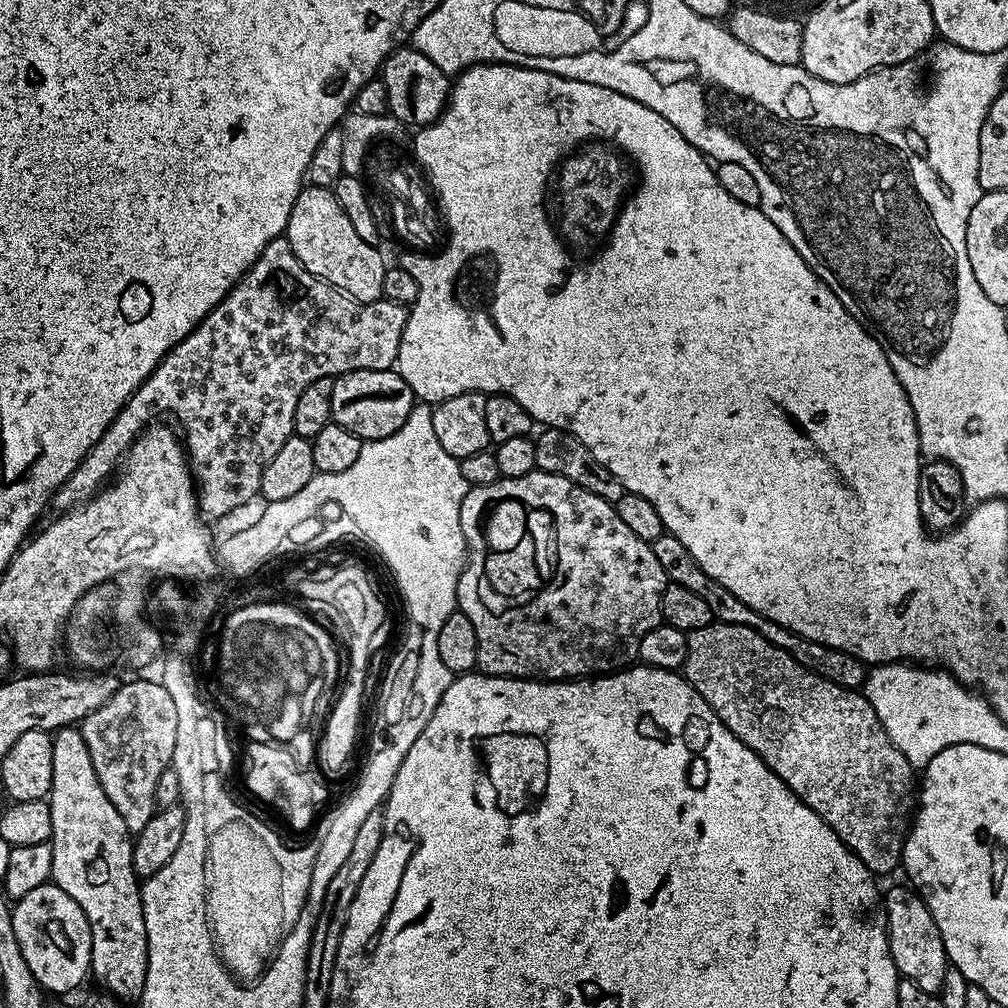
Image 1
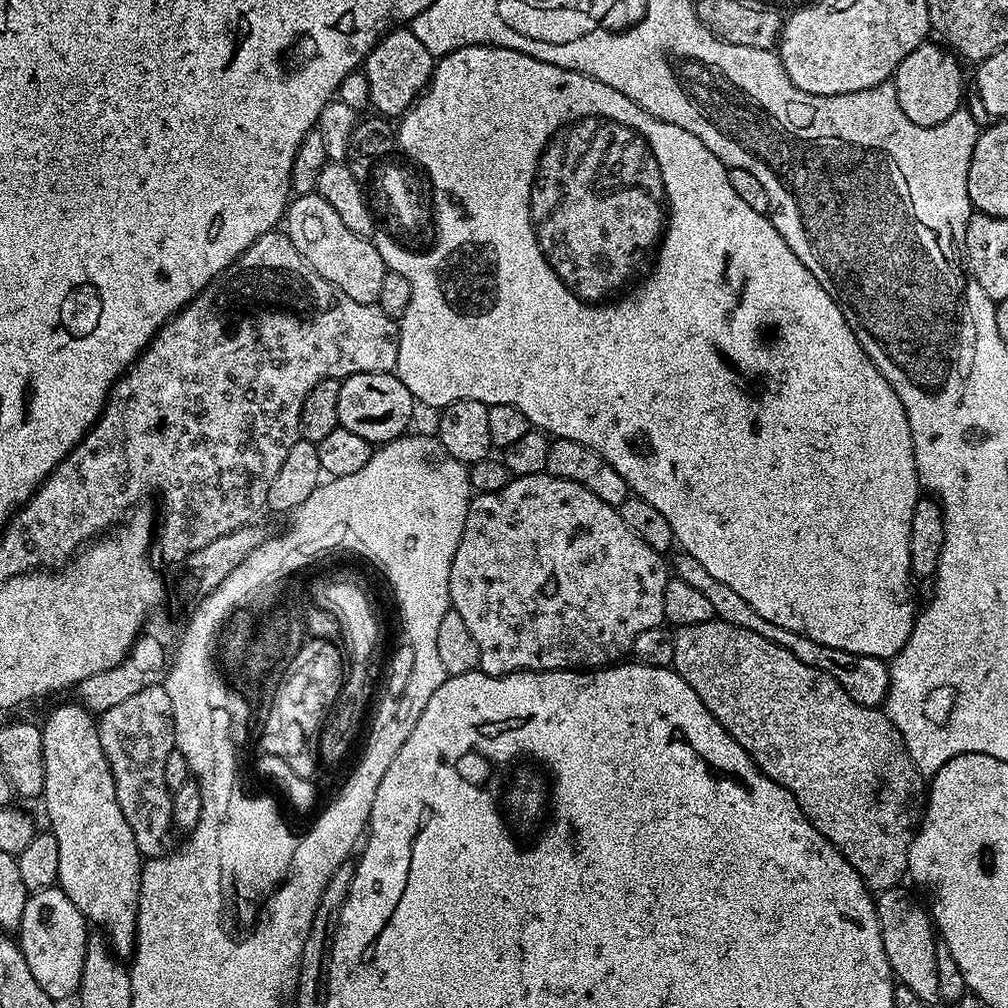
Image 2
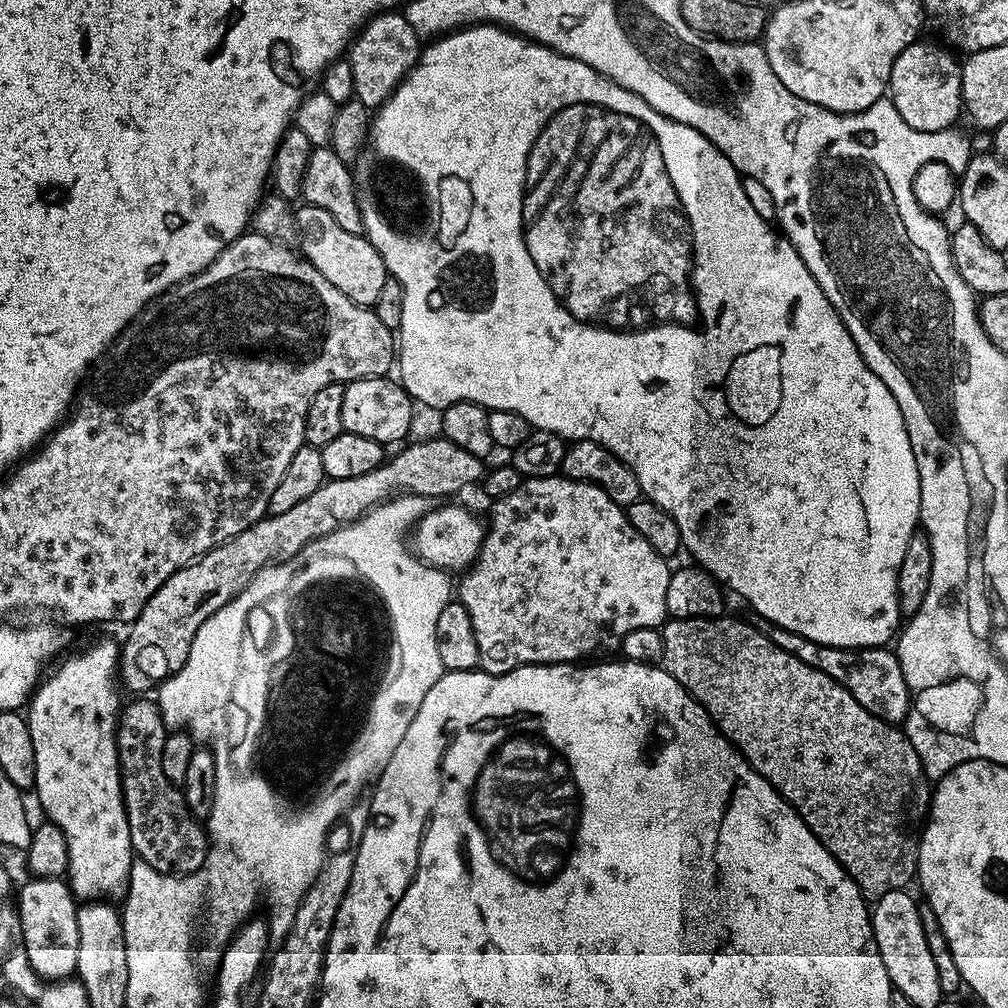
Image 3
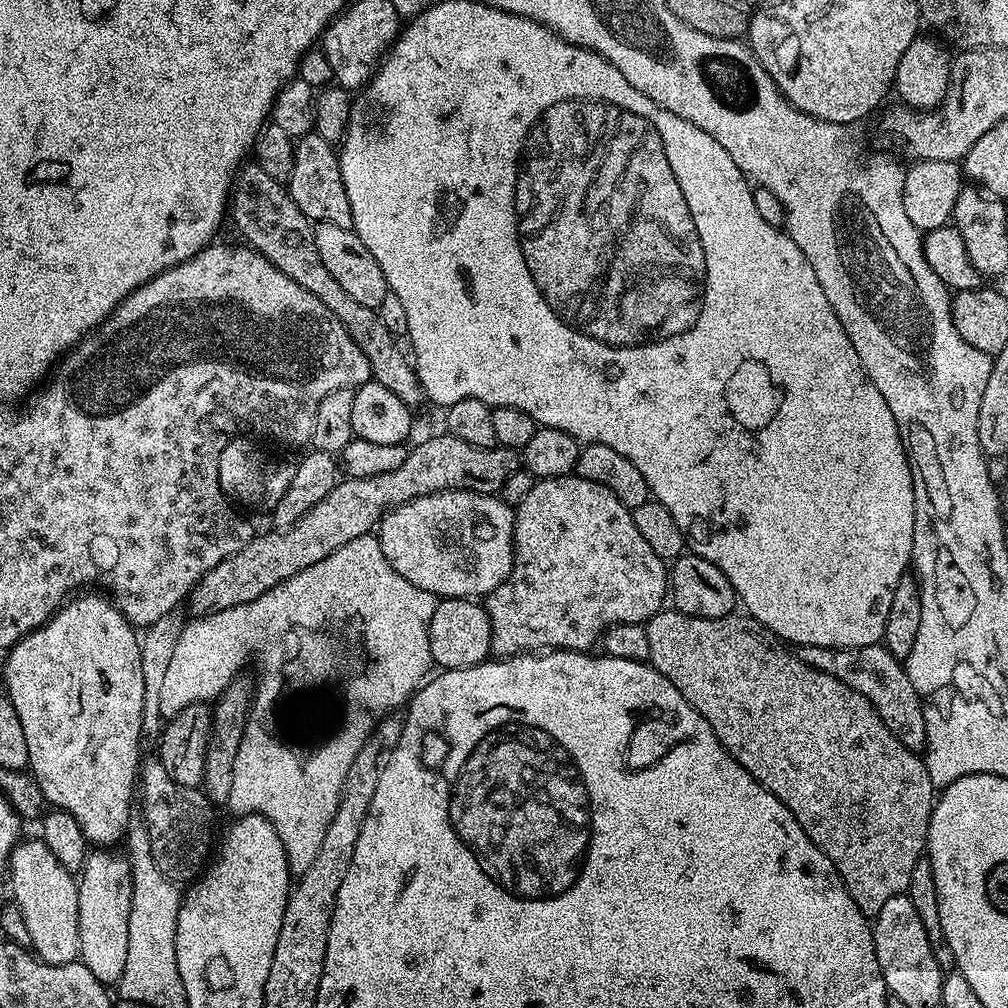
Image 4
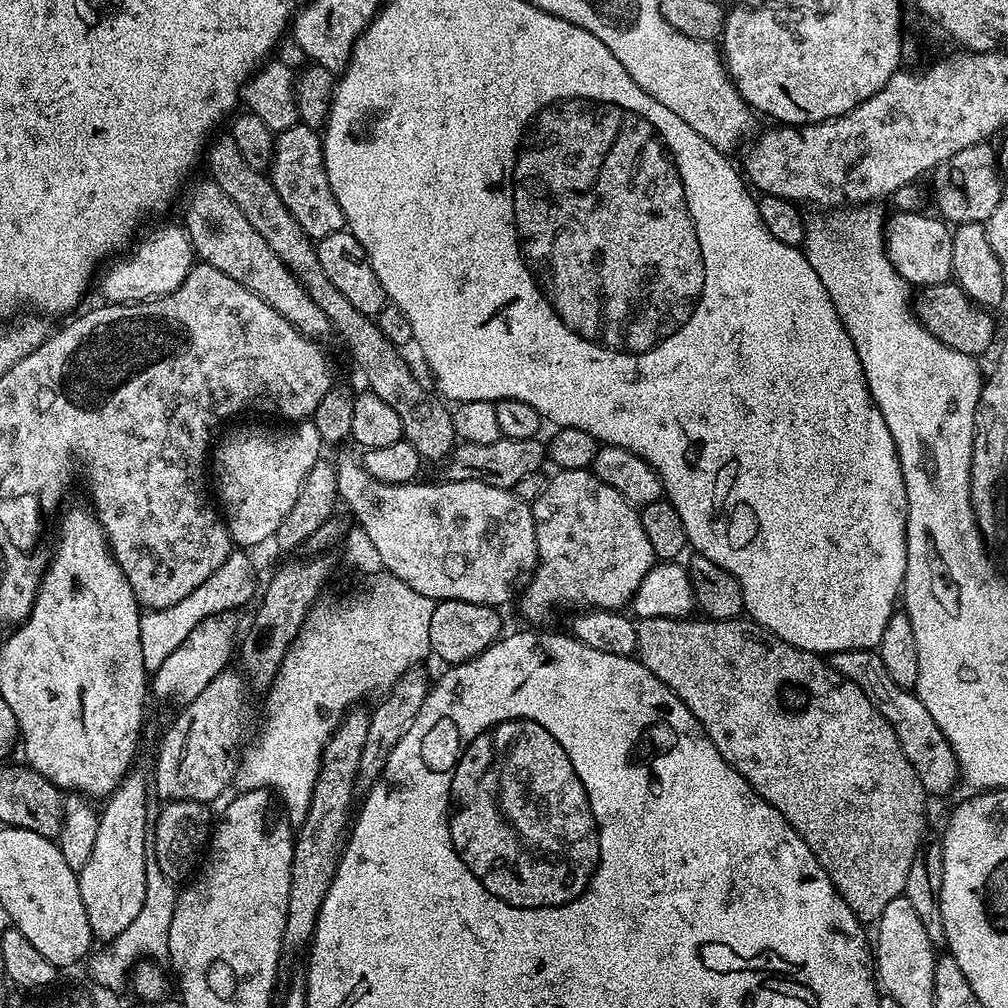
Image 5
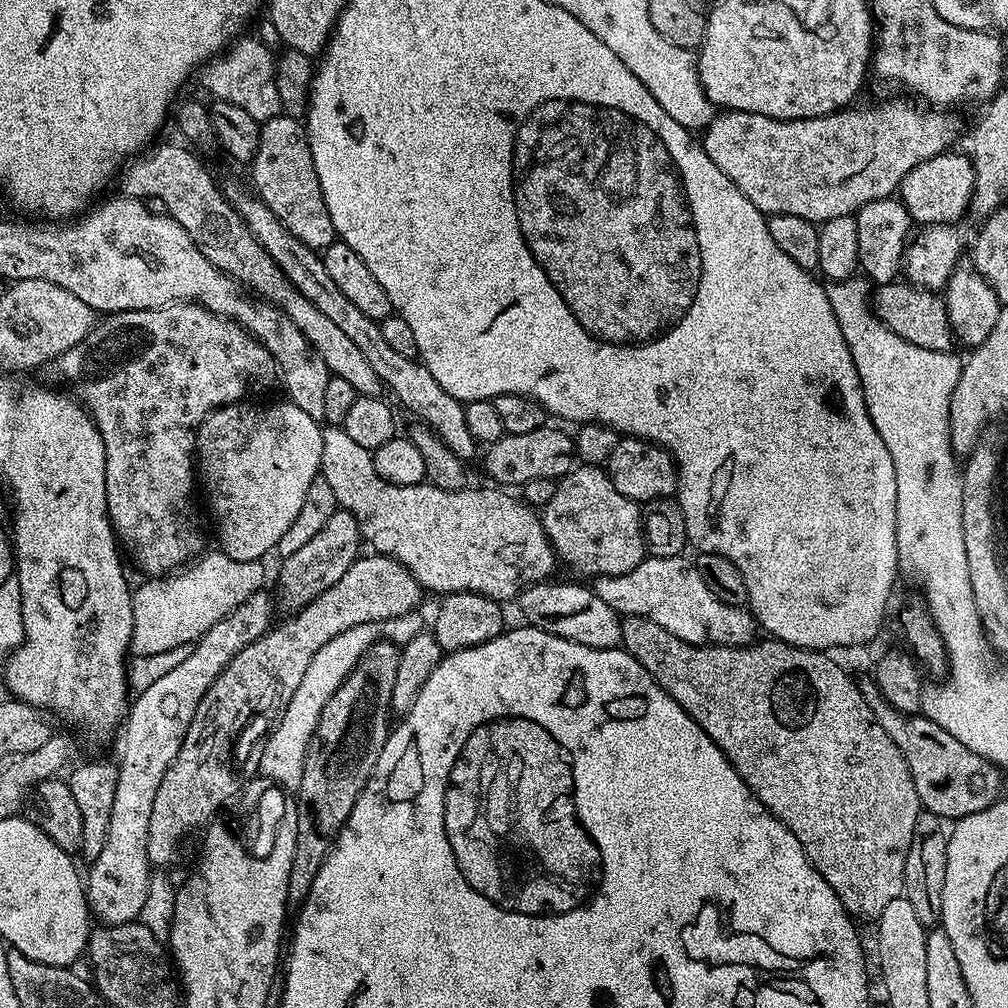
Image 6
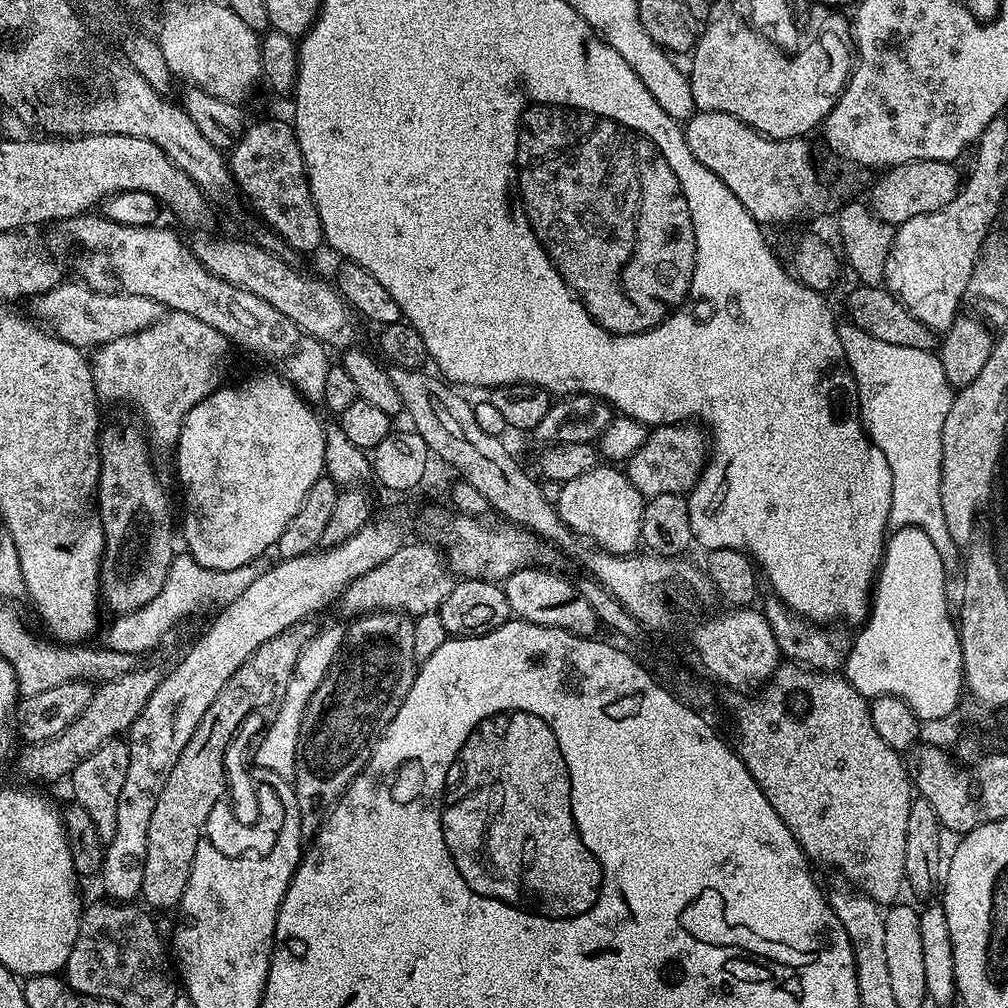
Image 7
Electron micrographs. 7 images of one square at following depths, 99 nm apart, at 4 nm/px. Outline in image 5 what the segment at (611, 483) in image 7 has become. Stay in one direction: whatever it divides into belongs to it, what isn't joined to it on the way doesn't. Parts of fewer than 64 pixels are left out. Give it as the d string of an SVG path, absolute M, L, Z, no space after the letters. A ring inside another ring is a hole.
M583 468L582 470L560 470L549 479L546 490L542 493L542 498L535 500L531 504L532 516L536 520L536 541L538 542L538 554L536 555L536 570L532 573L532 580L523 585L522 592L524 597L520 600L520 612L528 620L533 620L533 625L540 626L544 619L555 610L560 608L576 608L572 610L620 610L625 606L631 605L635 598L635 592L642 584L643 578L649 574L653 565L657 563L654 550L650 550L650 542L646 539L646 530L642 530L642 522L640 521L640 513L633 505L628 503L626 498L622 498L622 494L618 494L618 490L614 490L614 486L606 486L606 482L602 482L602 478L598 478L591 470Z

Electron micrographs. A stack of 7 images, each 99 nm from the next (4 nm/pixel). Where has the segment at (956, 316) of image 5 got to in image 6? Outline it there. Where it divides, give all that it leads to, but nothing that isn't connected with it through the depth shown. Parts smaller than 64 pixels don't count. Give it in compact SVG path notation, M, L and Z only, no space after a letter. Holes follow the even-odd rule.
M908 282L900 283L879 285L870 296L872 311L887 328L894 330L894 334L906 338L906 342L922 350L951 353L954 337L943 295L937 294L931 288L913 286Z

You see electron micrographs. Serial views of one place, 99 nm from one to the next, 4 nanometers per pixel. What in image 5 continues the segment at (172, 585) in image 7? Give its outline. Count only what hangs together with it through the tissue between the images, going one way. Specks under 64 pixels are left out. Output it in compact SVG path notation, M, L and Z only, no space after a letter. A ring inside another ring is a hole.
M234 550L214 574L206 578L197 590L182 598L181 602L170 607L151 609L141 615L139 640L142 642L144 668L150 674L164 664L164 660L183 644L202 620L218 613L238 610L253 596L256 580L252 562L247 556L245 551Z

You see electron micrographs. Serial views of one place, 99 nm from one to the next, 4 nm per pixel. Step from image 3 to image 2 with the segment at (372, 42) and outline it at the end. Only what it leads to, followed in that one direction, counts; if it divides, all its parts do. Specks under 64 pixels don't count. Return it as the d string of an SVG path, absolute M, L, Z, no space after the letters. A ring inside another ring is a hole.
M397 26L386 33L370 50L362 65L366 82L370 84L370 105L381 117L399 118L416 103L432 81L434 58L418 38L414 38L411 27Z

